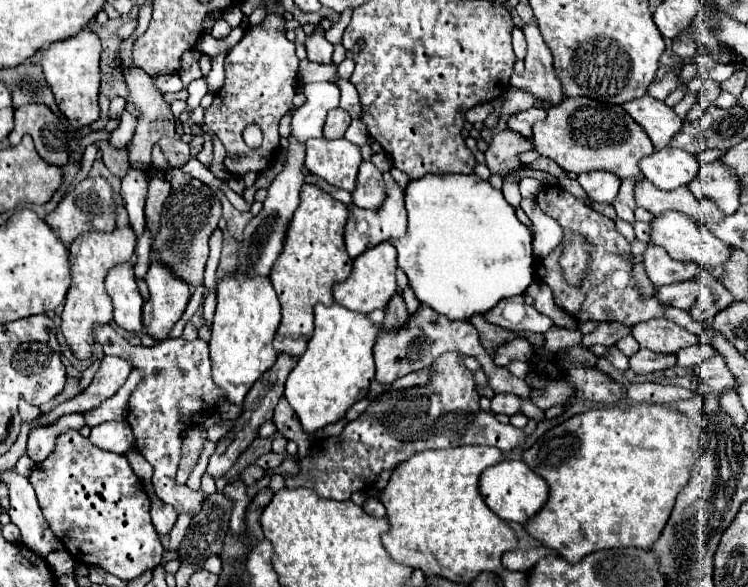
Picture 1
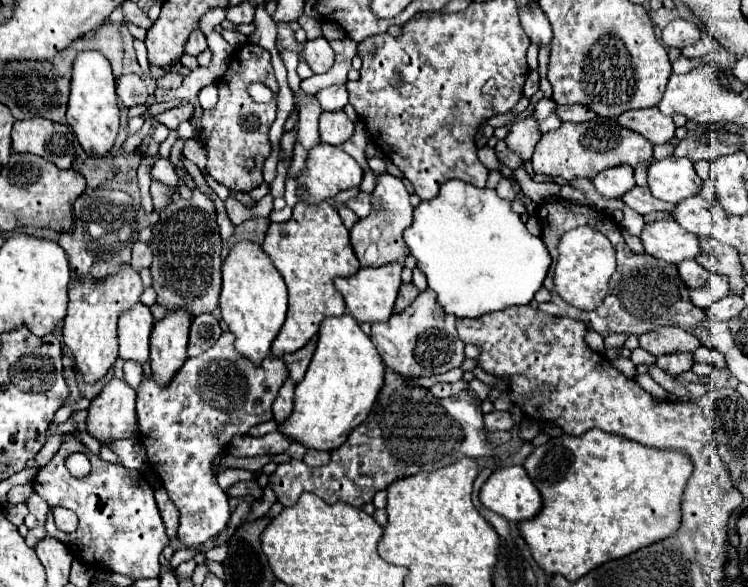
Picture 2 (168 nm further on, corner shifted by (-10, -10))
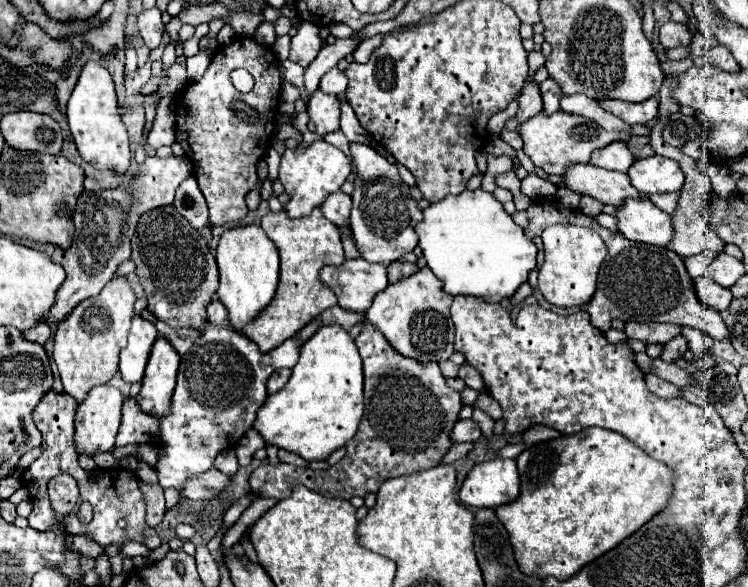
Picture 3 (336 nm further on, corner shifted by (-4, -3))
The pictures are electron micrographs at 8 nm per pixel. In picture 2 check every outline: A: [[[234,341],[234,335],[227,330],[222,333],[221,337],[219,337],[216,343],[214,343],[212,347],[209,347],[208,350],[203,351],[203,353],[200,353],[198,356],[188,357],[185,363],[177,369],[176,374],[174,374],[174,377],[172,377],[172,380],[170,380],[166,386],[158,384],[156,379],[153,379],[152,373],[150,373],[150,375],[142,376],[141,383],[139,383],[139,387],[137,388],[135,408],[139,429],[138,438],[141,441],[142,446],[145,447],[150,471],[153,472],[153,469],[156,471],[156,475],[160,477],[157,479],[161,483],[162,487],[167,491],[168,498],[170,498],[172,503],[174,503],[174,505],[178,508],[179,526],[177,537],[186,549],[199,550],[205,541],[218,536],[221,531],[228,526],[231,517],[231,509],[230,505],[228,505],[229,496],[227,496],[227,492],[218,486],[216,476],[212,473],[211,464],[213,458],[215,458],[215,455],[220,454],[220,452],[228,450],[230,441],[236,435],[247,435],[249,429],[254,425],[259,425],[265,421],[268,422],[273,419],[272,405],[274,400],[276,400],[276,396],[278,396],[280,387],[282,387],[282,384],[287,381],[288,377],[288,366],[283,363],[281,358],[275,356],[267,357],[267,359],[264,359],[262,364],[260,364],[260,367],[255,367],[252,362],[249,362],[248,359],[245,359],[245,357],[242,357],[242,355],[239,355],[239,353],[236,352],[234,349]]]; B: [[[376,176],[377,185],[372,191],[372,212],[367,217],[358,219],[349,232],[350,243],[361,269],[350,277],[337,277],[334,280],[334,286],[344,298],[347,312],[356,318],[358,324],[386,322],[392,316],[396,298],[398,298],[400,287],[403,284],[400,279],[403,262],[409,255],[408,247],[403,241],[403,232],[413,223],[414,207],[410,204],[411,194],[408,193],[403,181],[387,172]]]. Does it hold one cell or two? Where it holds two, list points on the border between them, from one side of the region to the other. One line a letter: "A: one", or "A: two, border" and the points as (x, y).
A: one
B: two, border (402, 263), (393, 261), (381, 266), (361, 267)

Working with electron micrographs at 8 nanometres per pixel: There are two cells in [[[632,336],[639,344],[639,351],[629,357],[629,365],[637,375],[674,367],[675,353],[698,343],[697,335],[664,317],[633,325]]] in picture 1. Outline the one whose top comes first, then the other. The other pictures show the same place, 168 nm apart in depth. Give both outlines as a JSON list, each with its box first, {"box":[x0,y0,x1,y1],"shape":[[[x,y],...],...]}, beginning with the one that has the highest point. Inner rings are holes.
[{"box":[632,317,698,354],"shape":[[[664,317],[633,325],[632,336],[639,344],[639,348],[655,353],[675,354],[679,349],[698,343],[697,335]]]},{"box":[629,348,676,375],"shape":[[[639,348],[638,352],[629,357],[630,369],[637,375],[655,373],[658,370],[672,368],[676,364],[676,354],[655,353],[644,348]]]}]

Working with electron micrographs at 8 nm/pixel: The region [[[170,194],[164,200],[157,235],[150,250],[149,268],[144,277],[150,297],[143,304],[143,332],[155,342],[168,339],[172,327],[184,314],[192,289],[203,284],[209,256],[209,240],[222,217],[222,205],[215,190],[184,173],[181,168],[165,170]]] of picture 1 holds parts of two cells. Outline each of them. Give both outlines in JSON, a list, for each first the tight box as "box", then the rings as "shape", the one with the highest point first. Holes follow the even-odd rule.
[{"box":[149,168,222,289],"shape":[[[168,168],[165,173],[171,190],[164,200],[158,232],[153,239],[153,250],[150,250],[149,264],[166,265],[175,277],[194,289],[203,284],[209,240],[222,217],[222,205],[215,190],[184,173],[181,168]]]},{"box":[143,263,192,343],"shape":[[[162,263],[151,264],[144,279],[148,284],[150,297],[143,304],[143,332],[157,343],[168,339],[172,327],[176,325],[182,314],[184,314],[184,309],[186,309],[188,300],[191,297],[192,288],[182,279],[175,277],[170,269],[166,268],[166,265],[162,266]]]}]

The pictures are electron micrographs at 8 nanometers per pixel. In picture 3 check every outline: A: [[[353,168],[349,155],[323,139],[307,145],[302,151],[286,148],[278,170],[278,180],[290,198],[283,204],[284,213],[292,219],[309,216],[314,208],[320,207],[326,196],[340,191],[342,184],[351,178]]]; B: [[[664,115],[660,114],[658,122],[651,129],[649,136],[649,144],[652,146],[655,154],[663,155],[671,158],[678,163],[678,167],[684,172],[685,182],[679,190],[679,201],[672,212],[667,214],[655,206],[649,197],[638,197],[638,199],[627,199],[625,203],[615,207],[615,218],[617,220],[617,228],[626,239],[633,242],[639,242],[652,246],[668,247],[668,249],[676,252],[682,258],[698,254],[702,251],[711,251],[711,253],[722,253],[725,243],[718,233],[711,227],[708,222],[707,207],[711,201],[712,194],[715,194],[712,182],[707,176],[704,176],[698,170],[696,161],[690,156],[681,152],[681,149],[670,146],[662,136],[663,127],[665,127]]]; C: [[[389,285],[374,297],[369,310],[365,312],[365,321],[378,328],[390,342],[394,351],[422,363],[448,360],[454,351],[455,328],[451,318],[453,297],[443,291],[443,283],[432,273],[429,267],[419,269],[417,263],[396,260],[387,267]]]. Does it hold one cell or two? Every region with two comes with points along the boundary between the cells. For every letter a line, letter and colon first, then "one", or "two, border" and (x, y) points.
A: one
B: two, border (671, 215), (673, 236), (667, 243), (668, 246)
C: two, border (419, 269), (410, 275), (389, 283)

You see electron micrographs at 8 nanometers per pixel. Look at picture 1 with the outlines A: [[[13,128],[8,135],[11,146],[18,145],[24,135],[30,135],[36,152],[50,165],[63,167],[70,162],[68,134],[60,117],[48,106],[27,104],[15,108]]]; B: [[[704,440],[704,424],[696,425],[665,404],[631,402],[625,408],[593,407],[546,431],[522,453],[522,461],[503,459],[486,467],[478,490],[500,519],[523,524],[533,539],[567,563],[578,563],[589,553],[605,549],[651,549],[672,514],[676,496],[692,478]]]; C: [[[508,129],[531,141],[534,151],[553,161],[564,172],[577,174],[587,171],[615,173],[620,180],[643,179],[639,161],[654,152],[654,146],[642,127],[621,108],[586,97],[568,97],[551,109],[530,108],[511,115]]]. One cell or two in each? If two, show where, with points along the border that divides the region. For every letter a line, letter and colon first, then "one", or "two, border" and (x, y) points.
A: one
B: two, border (523, 459), (544, 481), (548, 489), (547, 498), (539, 510), (523, 524)
C: two, border (547, 110), (544, 118), (537, 120), (532, 125), (531, 140)

